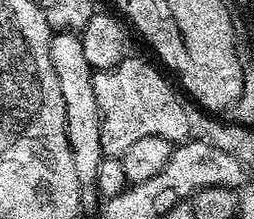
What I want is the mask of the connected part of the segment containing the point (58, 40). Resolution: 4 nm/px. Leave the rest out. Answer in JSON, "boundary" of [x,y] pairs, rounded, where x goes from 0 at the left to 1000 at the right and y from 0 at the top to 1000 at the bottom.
{"boundary":[[[209,146],[197,269],[213,288],[213,333],[228,342],[228,397],[244,397],[244,457],[260,470],[260,616],[268,667],[291,708],[291,763],[307,781],[307,817],[319,849],[374,849],[386,763],[413,712],[402,689],[402,580],[394,575],[386,452],[370,452],[366,306],[354,288],[339,288],[323,196],[295,146]]]}

